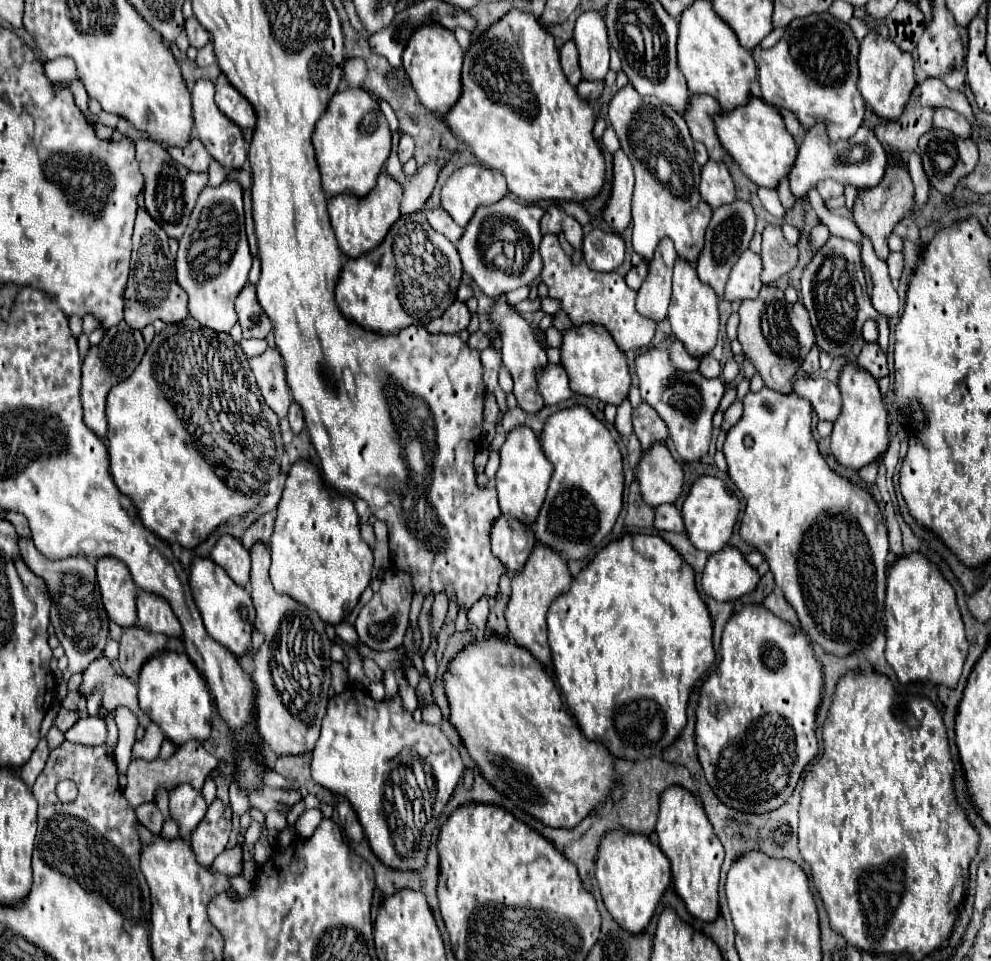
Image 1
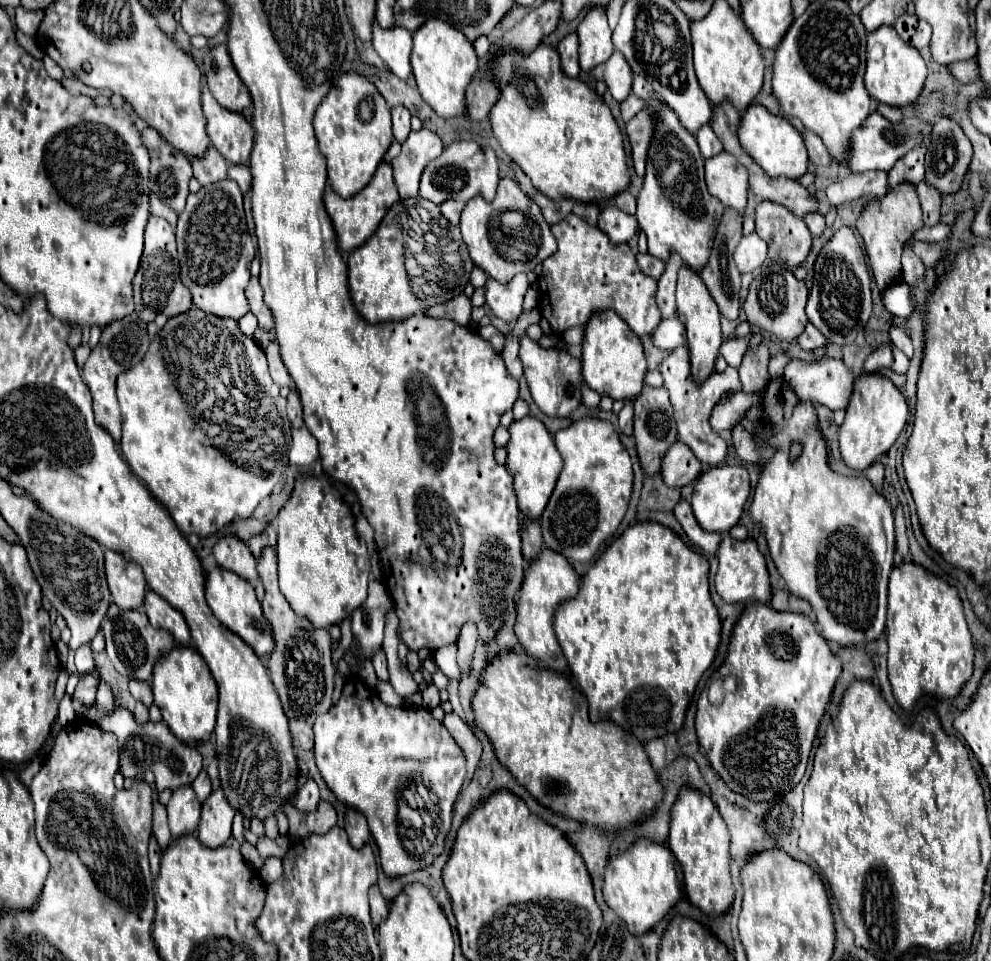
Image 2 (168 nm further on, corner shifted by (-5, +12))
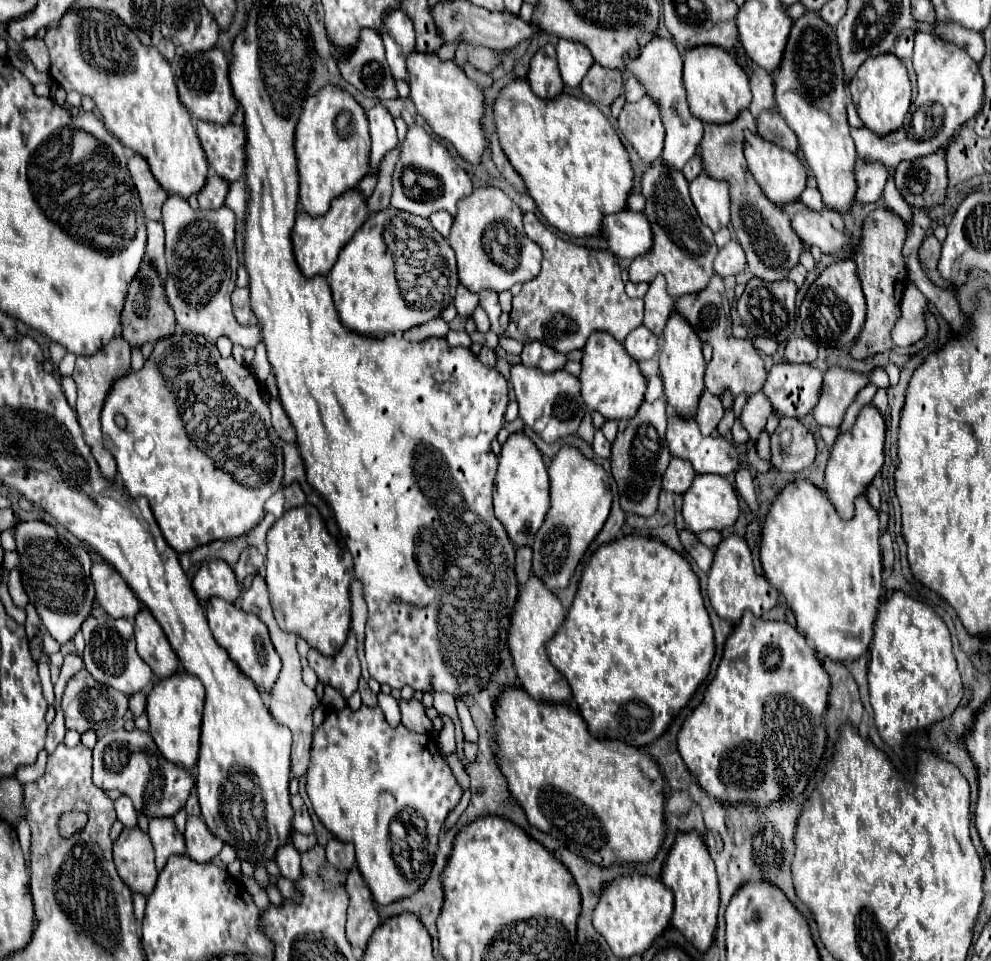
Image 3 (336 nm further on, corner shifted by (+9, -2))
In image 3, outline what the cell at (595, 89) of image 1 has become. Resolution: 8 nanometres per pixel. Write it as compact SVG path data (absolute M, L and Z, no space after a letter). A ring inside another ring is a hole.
M594 63L582 79L580 89L590 101L598 105L610 105L622 93L622 79L616 75L616 71L608 71Z

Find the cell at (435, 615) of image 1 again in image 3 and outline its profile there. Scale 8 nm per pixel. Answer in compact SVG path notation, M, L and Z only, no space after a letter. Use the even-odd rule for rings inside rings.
M442 717L444 719L444 731L440 731L440 735L438 735L438 745L440 745L440 751L444 753L444 755L450 755L450 753L454 753L456 751L456 741L454 741L454 727L452 727L452 721L448 719L448 717Z

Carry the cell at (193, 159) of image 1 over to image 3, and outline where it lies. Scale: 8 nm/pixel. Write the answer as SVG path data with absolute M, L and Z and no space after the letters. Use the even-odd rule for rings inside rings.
M210 171L210 177L198 195L200 209L220 209L224 205L228 189L230 189L230 181L222 179L214 171Z

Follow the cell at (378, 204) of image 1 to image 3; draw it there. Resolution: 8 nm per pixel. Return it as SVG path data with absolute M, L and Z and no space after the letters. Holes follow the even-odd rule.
M348 191L340 199L332 203L326 215L322 217L312 217L306 211L298 209L296 213L296 223L292 229L292 249L294 249L294 259L298 269L302 271L304 277L314 277L314 275L328 275L328 271L334 267L336 257L344 243L356 233L356 229L368 219L368 209L366 209L366 199L360 195L360 191Z

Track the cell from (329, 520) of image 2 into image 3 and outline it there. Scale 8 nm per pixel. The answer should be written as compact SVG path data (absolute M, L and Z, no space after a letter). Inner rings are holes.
M314 507L308 513L282 515L268 531L266 543L266 585L278 625L306 639L318 653L334 655L350 631L352 556L328 535Z

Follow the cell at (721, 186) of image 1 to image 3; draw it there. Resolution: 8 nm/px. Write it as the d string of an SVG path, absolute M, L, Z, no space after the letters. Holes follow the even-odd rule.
M698 175L690 183L692 203L702 219L712 231L718 231L730 223L730 207L728 207L728 185L718 179Z

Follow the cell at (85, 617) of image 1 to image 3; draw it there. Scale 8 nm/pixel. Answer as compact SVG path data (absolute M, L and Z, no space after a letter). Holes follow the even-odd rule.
M22 521L14 527L16 551L20 555L20 573L24 589L34 603L42 625L58 641L70 641L80 629L82 621L90 615L94 603L94 585L90 575L92 559L82 545L62 543L56 529L44 521Z

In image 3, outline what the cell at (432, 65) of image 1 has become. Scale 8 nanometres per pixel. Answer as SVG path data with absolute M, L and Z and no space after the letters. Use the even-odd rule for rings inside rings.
M414 51L408 57L408 73L410 97L418 113L426 119L438 137L454 145L464 161L478 165L486 149L486 135L482 129L482 117L486 111L482 89L462 71L462 67L458 67L454 61L440 61L434 53Z

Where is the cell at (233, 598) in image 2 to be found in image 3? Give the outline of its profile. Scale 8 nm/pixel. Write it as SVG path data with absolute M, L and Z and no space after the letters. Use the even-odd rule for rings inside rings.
M208 599L208 603L204 603L204 609L206 609L206 617L218 645L228 651L230 659L234 659L238 669L248 679L252 679L260 691L270 693L280 675L282 663L270 641L268 627L254 613L244 613L234 603L224 603L224 599Z

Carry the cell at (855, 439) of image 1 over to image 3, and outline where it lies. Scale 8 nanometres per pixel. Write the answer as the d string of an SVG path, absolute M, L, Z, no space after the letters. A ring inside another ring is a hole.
M874 405L864 407L854 427L848 433L838 435L836 445L832 447L828 459L828 467L824 475L824 483L826 483L824 491L842 519L854 517L854 499L862 495L866 487L872 483L872 479L880 473L884 465L884 437L886 437L886 423Z

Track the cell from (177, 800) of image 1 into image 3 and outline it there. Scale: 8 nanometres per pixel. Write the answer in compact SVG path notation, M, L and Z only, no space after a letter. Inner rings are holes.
M152 819L148 831L154 851L156 851L156 869L160 871L170 855L184 855L184 837L176 829L172 819Z

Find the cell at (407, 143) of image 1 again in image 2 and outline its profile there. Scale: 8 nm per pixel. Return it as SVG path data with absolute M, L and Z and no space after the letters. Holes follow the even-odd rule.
M394 107L392 109L392 127L394 127L394 137L404 143L406 137L410 135L410 111L406 107Z

